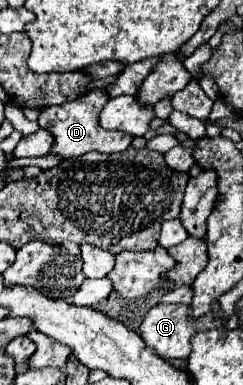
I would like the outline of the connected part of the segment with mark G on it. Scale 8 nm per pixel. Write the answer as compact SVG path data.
M215 302L215 306L211 306L211 312L207 312L201 318L187 318L189 310L191 308L185 304L157 304L157 306L153 306L141 322L141 338L143 338L145 346L155 350L163 360L185 360L191 354L189 340L195 332L225 326L225 318L223 318L223 310L221 310L219 302Z

